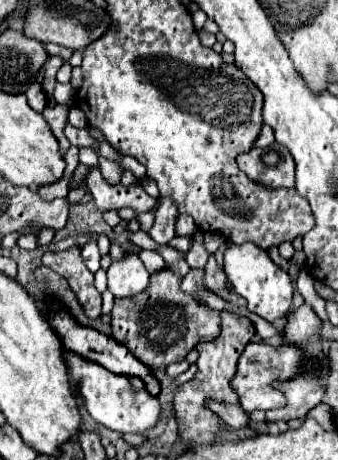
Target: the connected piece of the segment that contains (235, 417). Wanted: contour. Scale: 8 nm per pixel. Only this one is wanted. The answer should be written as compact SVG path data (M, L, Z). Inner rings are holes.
M219 403L215 405L215 413L233 429L243 429L249 425L249 415L243 411L243 407L233 405L233 407L221 407Z

